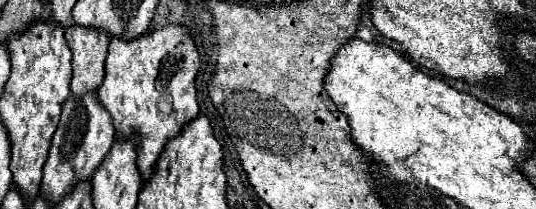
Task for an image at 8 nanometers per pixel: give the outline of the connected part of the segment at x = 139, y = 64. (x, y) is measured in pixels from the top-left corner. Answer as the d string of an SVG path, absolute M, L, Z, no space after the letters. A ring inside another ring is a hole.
M165 24L155 32L145 32L139 38L127 42L117 36L111 38L109 56L105 60L105 80L97 90L97 96L103 104L107 104L117 136L135 142L139 150L137 166L143 178L151 176L153 164L161 154L163 144L167 144L173 134L179 134L185 122L199 114L195 88L199 68L199 50L187 26ZM165 94L173 96L173 110L169 114L163 114L157 108L159 98Z

